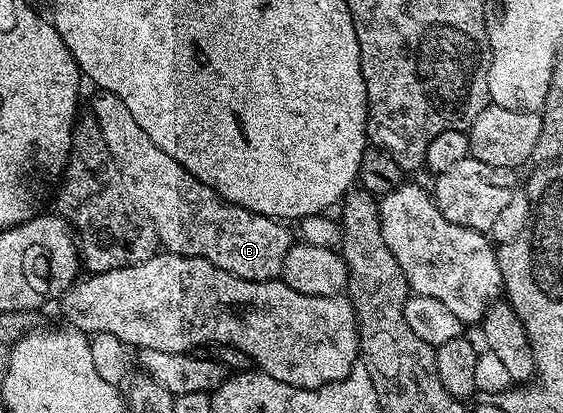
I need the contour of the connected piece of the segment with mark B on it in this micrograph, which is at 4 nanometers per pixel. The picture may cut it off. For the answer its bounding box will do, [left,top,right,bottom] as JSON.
[92,91,292,280]

